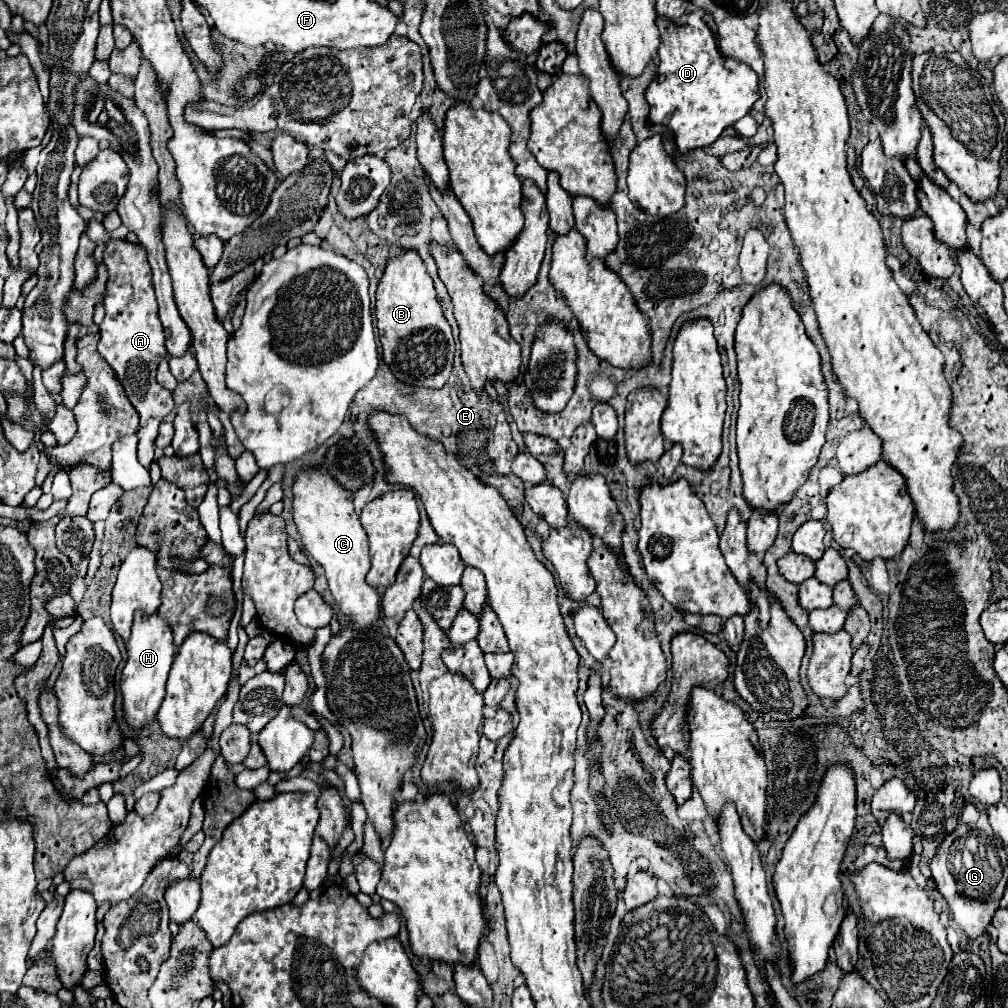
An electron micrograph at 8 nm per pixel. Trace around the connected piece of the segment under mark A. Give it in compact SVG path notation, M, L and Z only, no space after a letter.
M110 240L104 250L104 264L108 266L110 278L104 296L106 316L100 324L100 356L114 368L120 384L126 390L128 400L140 414L138 428L138 460L144 468L150 468L154 460L154 440L158 426L172 412L172 392L156 382L156 366L166 356L164 328L158 318L156 294L152 288L152 270L142 246L130 244L128 240Z

